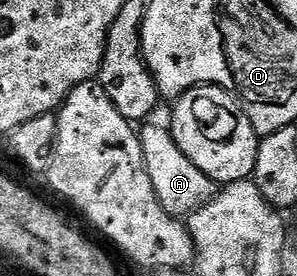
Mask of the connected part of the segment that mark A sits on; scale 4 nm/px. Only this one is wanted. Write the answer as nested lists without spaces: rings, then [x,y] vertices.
[[[155,120],[148,121],[139,130],[141,152],[145,156],[145,172],[149,172],[149,180],[153,184],[153,192],[157,192],[157,200],[161,200],[161,208],[180,220],[186,219],[195,210],[199,210],[217,193],[217,183],[205,176],[181,148],[177,148],[177,140],[173,140],[170,129],[166,125],[158,126]]]

